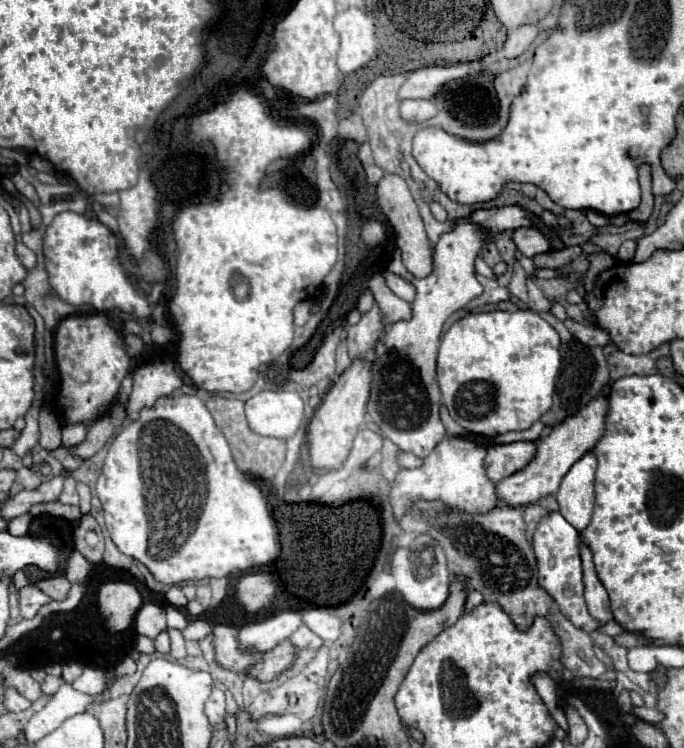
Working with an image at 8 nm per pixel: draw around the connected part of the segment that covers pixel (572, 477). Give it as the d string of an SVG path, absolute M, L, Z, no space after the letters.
M586 453L580 461L572 465L570 473L562 479L560 491L556 495L560 513L578 531L582 531L590 523L590 517L592 517L594 471L596 471L596 457L594 453Z

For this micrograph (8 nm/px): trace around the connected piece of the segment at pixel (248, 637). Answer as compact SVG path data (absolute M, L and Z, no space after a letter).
M280 611L262 623L250 623L240 629L242 647L256 647L268 651L302 625L304 611Z

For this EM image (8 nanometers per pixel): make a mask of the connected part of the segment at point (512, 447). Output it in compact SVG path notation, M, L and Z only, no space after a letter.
M510 443L510 445L492 445L486 455L488 477L498 483L508 475L524 469L536 455L536 443Z

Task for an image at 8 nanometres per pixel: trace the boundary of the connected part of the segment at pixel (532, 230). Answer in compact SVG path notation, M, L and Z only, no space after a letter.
M520 227L514 229L514 243L518 247L518 251L526 257L536 257L540 253L548 253L550 251L550 243L548 239L536 229L536 227Z

